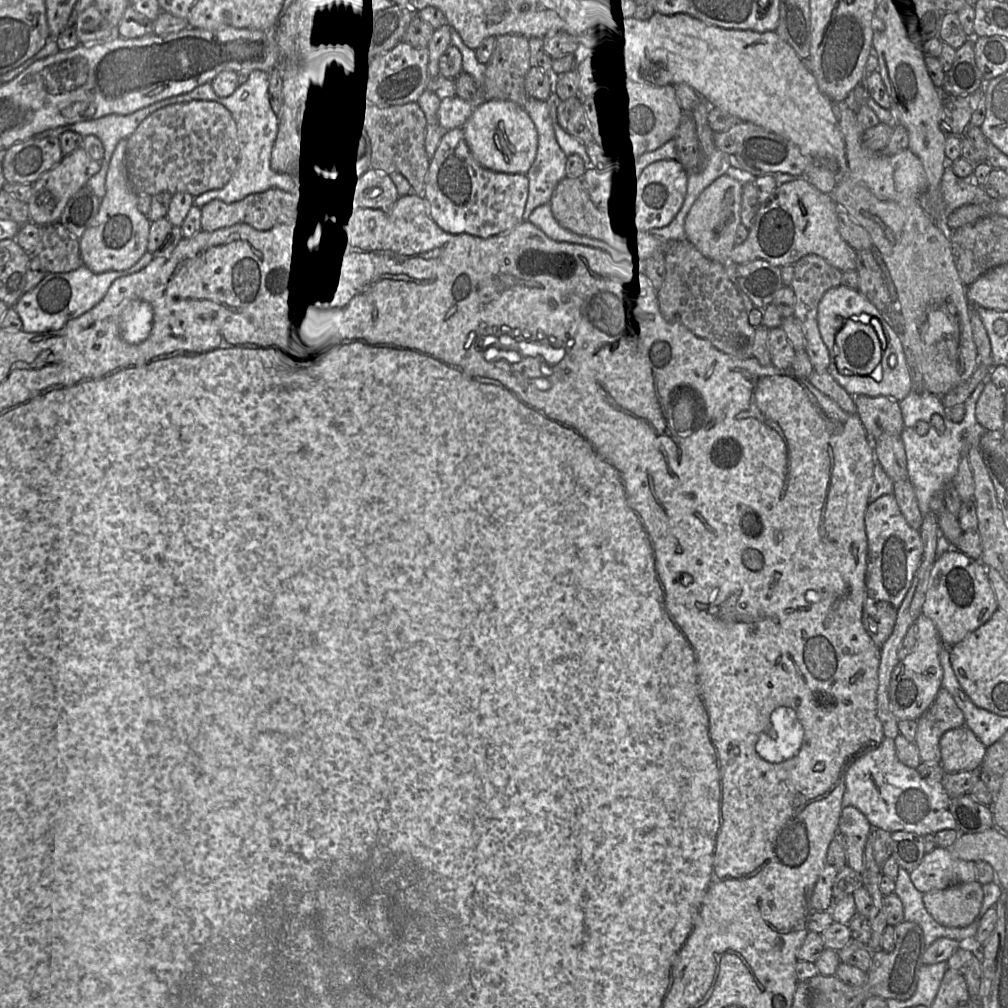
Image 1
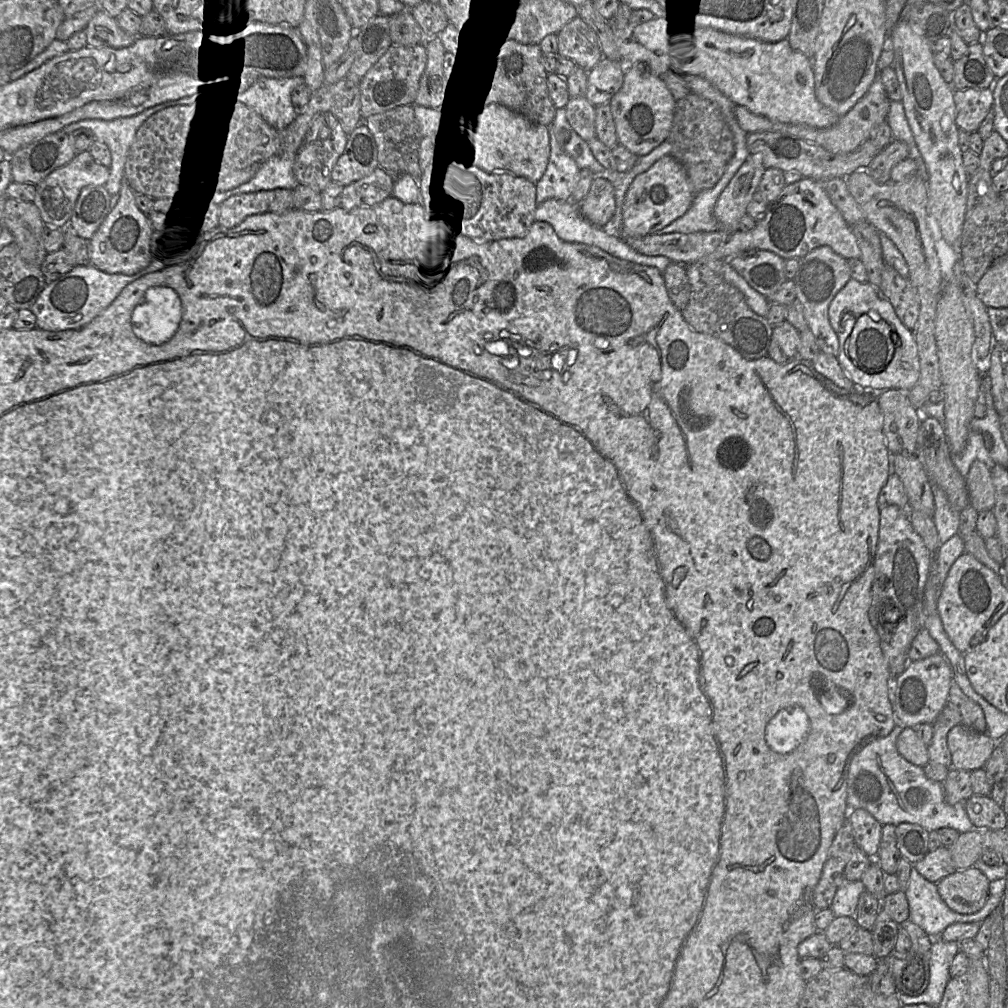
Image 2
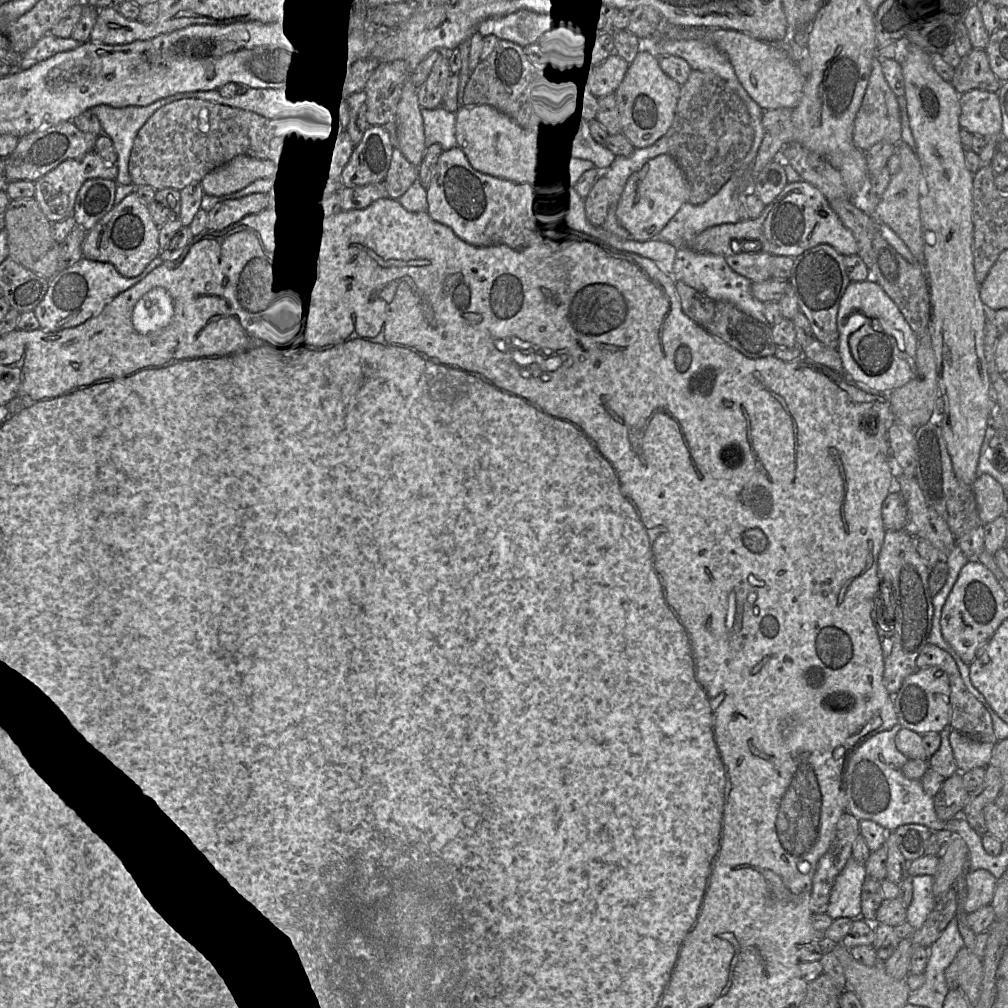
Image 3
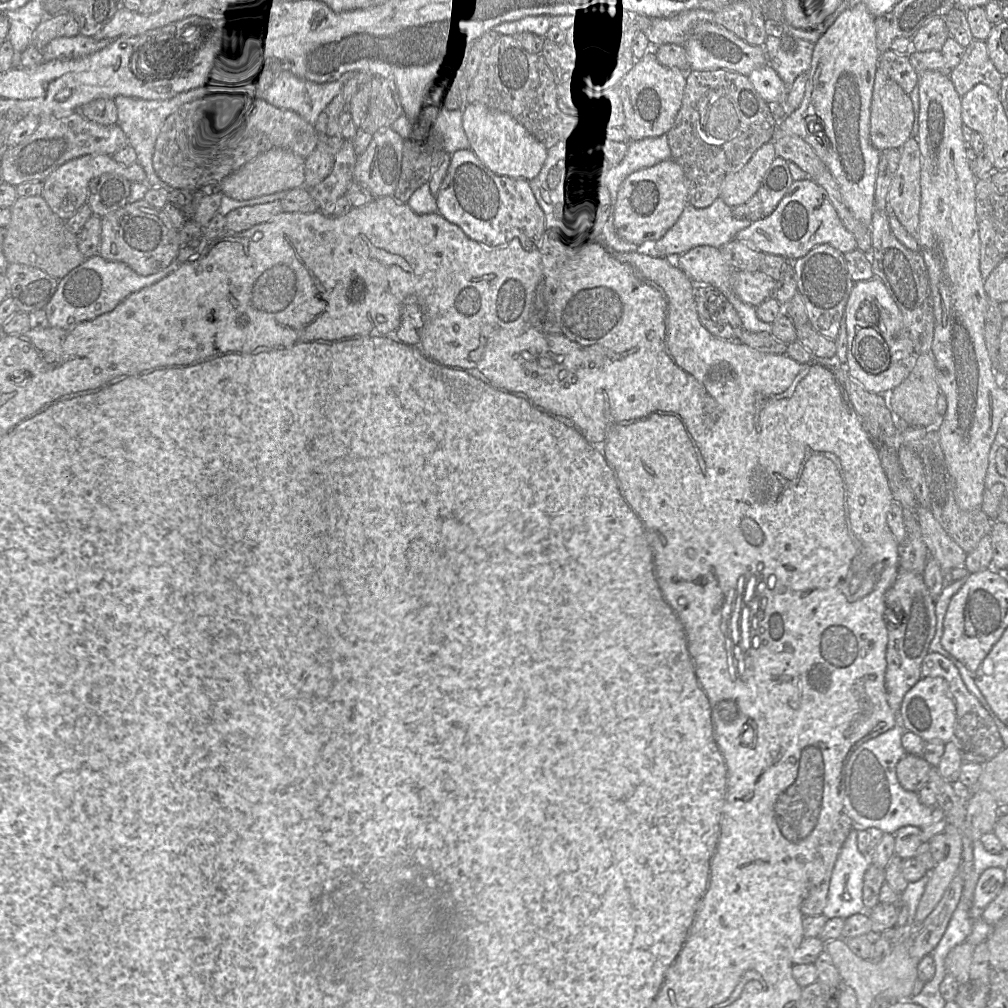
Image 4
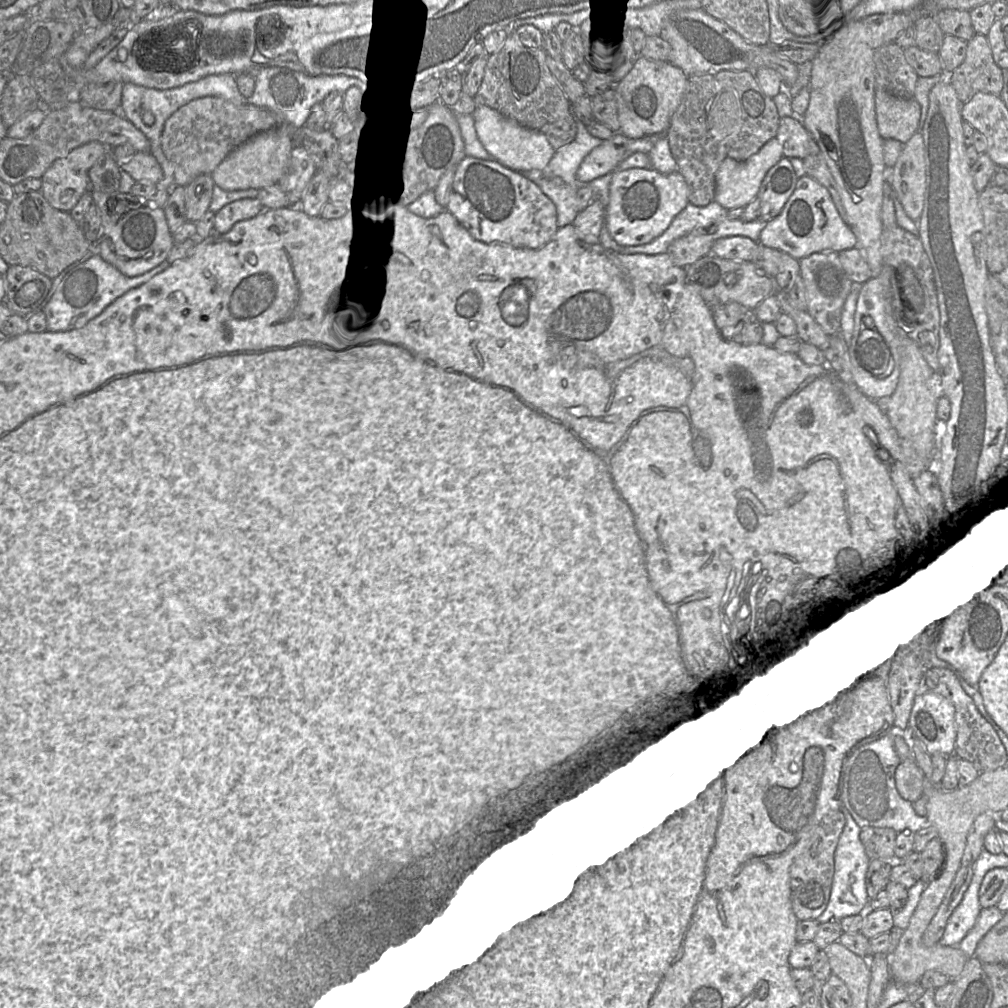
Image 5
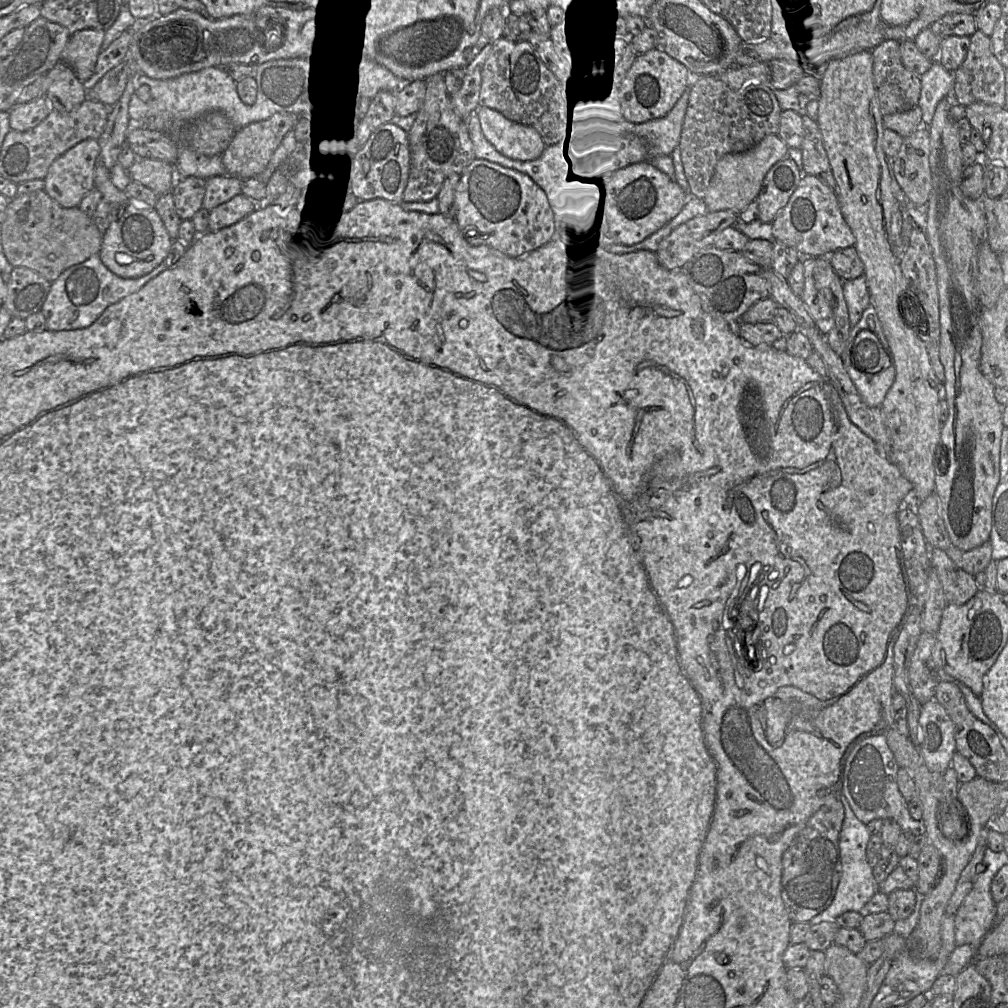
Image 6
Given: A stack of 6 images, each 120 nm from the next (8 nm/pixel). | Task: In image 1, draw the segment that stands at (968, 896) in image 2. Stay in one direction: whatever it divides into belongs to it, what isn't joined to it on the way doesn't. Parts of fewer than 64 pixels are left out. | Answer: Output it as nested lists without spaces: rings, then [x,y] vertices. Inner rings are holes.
[[[978,881],[923,894],[923,903],[928,913],[945,927],[962,928],[971,924],[978,915],[982,902],[982,884]]]

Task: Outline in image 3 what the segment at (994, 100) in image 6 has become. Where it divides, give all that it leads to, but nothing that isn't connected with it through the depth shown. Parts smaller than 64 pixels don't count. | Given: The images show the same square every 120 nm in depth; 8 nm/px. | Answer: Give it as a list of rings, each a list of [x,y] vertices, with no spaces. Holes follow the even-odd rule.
[[[972,48],[954,68],[952,85],[959,94],[972,89],[998,93],[1002,81],[991,70],[985,49]]]

